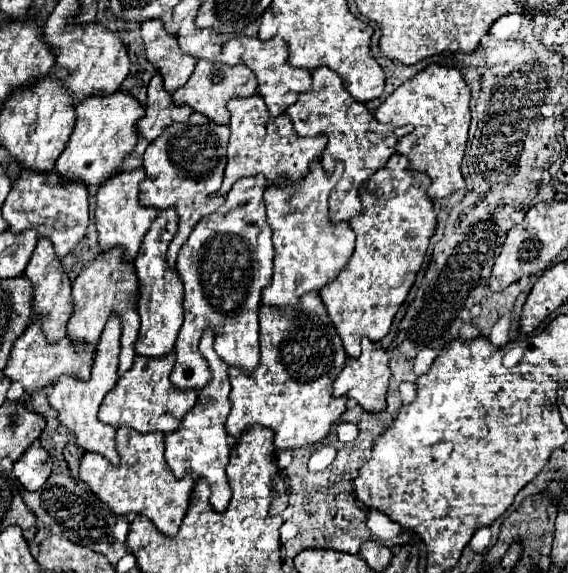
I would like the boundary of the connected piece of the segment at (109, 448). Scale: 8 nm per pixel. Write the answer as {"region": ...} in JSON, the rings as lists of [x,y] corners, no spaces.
{"region":[[[112,316],[102,332],[102,340],[98,342],[98,352],[96,352],[90,380],[78,380],[76,376],[62,376],[62,380],[58,380],[48,394],[50,406],[54,410],[58,410],[60,422],[72,432],[72,436],[76,436],[78,446],[84,448],[86,452],[102,454],[112,464],[118,464],[116,430],[98,420],[98,408],[100,408],[104,396],[114,388],[114,384],[118,380],[118,332],[122,332],[120,320],[118,320],[118,316]]]}

